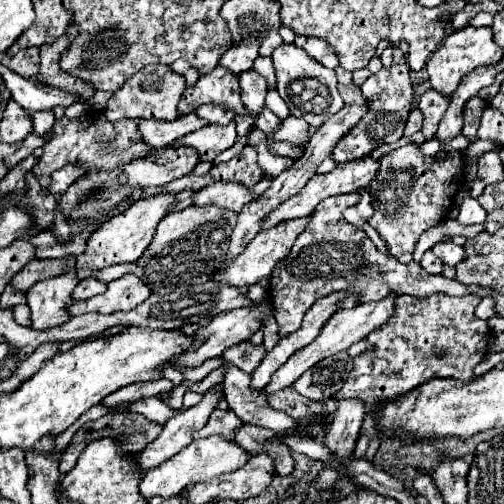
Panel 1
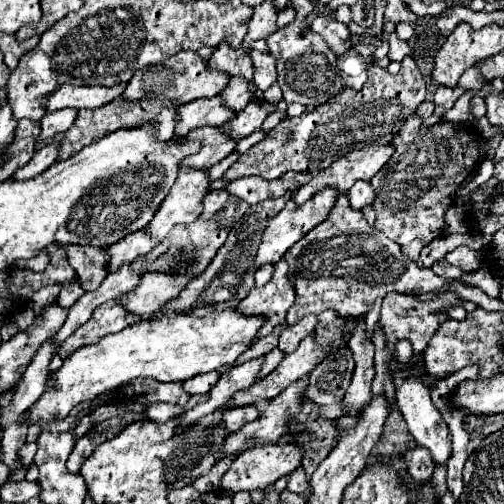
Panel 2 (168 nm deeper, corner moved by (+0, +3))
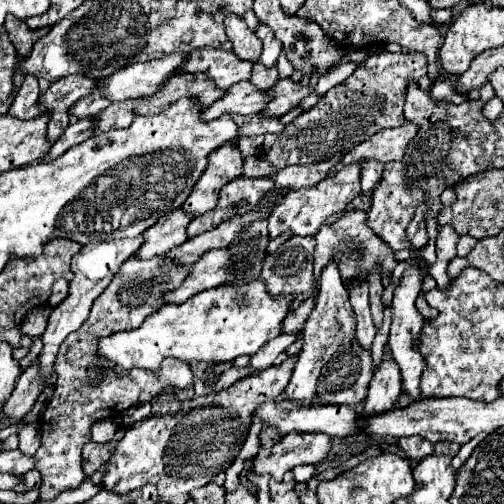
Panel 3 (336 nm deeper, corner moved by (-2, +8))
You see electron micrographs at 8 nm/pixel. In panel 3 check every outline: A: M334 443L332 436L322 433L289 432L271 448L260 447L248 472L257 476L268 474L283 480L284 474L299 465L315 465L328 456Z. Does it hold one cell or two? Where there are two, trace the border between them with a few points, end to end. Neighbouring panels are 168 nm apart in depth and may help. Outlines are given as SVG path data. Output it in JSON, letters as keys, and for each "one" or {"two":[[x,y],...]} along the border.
{"A":"one"}

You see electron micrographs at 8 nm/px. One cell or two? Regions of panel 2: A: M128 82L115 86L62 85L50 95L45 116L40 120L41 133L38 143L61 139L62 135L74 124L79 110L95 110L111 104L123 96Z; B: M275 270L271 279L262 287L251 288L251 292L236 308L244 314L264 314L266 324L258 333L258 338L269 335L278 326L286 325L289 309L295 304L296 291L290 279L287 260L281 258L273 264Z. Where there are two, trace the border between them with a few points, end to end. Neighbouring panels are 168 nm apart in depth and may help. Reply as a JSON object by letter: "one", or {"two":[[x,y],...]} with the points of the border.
{"A":{"two":[[78,110],[74,107],[67,107],[46,112]]},"B":"one"}

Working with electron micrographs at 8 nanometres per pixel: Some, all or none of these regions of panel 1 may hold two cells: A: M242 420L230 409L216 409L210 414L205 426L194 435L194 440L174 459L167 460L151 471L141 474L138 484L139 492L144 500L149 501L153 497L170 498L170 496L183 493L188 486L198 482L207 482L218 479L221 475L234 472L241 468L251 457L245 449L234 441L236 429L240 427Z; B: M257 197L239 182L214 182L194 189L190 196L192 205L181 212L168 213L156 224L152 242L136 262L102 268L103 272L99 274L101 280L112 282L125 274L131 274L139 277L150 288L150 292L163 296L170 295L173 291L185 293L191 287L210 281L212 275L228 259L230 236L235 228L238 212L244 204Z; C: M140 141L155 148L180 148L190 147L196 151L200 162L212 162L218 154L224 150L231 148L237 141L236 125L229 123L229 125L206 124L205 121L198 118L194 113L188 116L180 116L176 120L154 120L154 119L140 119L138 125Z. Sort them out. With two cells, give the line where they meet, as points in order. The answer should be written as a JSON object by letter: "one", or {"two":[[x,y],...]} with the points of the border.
{"A":{"two":[[194,439],[213,434],[233,439]]},"B":{"two":[[191,205],[215,205],[234,210],[237,213]]},"C":{"two":[[207,124],[175,139],[167,146]]}}

